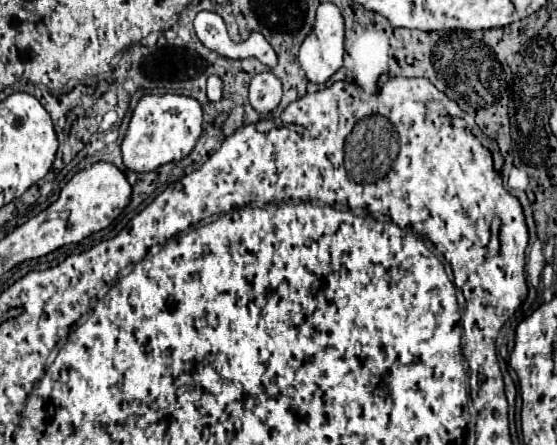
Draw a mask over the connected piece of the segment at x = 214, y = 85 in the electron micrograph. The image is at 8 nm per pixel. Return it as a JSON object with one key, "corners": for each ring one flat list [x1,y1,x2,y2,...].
{"corners":[[215,75,208,77,206,89,209,101,219,101,219,99,223,97,223,83,221,83,221,79,215,77]]}

